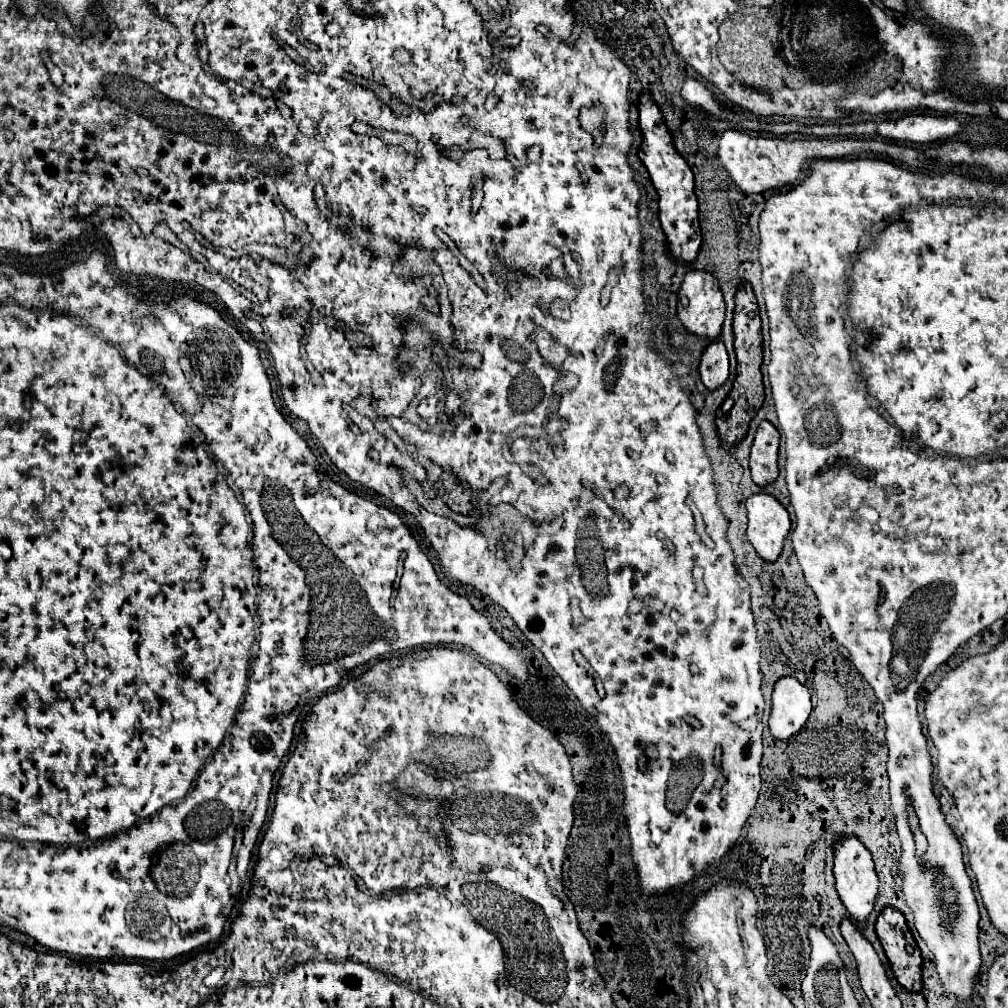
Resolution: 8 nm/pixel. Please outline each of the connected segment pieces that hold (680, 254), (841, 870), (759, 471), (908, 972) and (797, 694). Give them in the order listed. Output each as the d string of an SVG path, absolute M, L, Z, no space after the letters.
M643 91L639 97L639 127L643 131L643 145L639 151L639 159L647 167L651 181L659 193L659 219L663 233L667 235L669 251L675 259L693 261L697 257L699 245L701 245L701 229L699 229L699 209L697 209L697 197L693 191L693 171L685 163L685 159L677 153L671 133L667 125L663 125L665 119L653 101L649 91Z
M837 835L833 863L835 863L833 873L835 873L835 881L837 881L837 893L843 901L843 905L847 907L849 915L855 921L865 921L869 917L869 913L873 911L873 903L877 897L877 887L879 887L879 879L877 879L877 873L873 867L871 853L855 835Z
M761 421L751 447L751 479L759 487L773 483L779 475L777 449L779 449L779 431L775 429L773 423Z
M885 907L875 923L877 937L891 963L895 979L909 991L921 989L921 953L901 911Z
M787 675L775 683L773 689L773 711L769 717L769 729L775 739L789 739L809 719L811 693L795 677Z

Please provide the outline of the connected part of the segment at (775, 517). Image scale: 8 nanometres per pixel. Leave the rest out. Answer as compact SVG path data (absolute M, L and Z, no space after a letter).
M755 493L747 501L749 527L747 535L755 551L765 561L775 561L783 549L783 541L791 529L787 509L767 493Z

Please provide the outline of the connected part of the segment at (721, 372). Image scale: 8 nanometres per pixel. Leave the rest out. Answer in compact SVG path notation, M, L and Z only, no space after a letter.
M721 341L709 343L705 347L699 371L701 371L701 379L703 379L707 389L717 389L727 381L727 377L729 377L729 357L727 357L727 349Z

